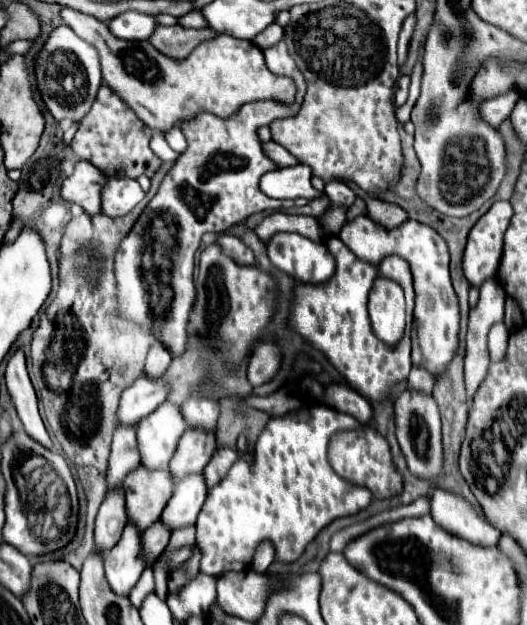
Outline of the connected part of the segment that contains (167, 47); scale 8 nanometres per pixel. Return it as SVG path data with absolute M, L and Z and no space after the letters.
M158 26L150 42L156 50L170 58L186 58L198 44L214 38L219 33L210 28L194 29L184 26Z

